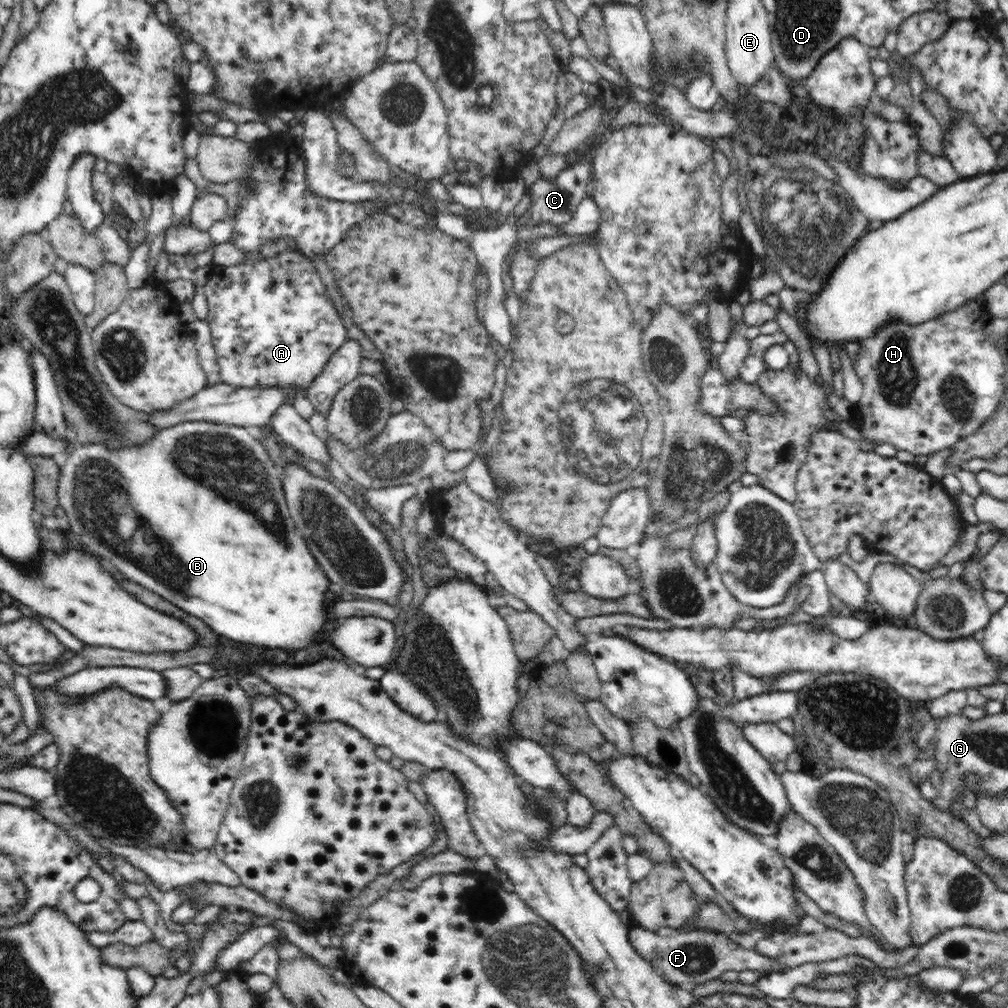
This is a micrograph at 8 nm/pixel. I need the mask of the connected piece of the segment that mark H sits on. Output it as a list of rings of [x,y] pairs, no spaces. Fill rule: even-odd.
[[[970,299],[957,309],[926,322],[910,325],[902,321],[886,323],[873,335],[863,338],[853,367],[863,387],[857,408],[858,430],[870,442],[887,442],[914,457],[933,455],[974,434],[992,418],[1005,392],[1003,355],[986,338],[985,326],[991,319],[981,299]]]

